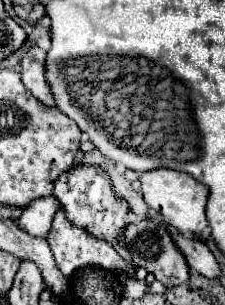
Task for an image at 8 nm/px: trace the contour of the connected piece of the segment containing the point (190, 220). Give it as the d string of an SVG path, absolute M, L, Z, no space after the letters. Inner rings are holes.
M151 170L151 172L141 174L139 180L141 180L141 192L147 206L159 212L181 234L201 234L207 228L205 202L207 202L209 192L195 178L187 176L185 172L175 172L175 170Z

